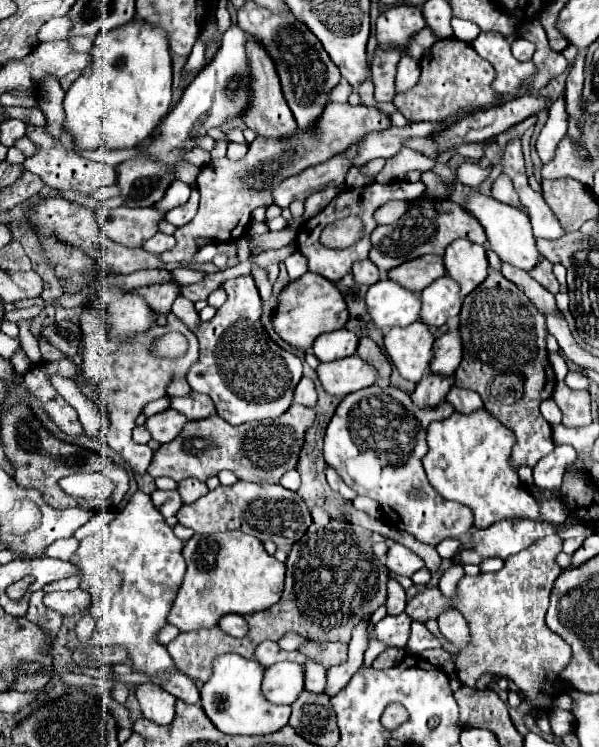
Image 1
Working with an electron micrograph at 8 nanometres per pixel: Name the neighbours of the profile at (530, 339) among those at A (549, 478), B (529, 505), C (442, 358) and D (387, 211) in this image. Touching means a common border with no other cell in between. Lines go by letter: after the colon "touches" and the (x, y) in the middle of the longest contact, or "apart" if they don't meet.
A: touches (544, 456)
B: touches (508, 429)
C: touches (463, 350)
D: apart

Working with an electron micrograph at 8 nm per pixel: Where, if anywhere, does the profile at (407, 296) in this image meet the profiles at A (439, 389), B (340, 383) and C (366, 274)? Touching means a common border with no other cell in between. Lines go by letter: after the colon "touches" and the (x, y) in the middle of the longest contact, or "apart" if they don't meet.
A: apart
B: apart
C: touches (376, 282)

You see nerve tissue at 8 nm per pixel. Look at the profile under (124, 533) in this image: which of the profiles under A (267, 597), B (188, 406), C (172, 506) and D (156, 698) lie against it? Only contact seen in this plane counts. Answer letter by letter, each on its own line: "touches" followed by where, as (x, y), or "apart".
A: touches (180, 584)
B: apart
C: touches (156, 507)
D: touches (167, 694)

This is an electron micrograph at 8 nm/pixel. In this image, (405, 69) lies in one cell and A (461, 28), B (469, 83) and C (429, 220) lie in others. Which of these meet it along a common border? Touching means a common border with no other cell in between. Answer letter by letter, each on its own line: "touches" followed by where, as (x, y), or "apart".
A: apart
B: touches (416, 82)
C: apart

